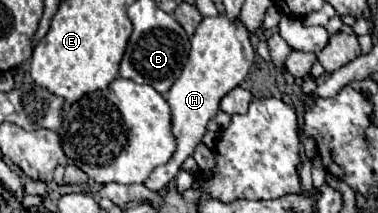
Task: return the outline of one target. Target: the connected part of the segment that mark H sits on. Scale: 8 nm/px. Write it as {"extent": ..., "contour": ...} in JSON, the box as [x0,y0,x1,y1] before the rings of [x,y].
{"extent":[144,16,254,192],"contour":[[[226,16],[204,18],[196,28],[196,34],[192,36],[190,44],[192,48],[184,70],[180,72],[172,88],[164,94],[172,112],[172,134],[176,138],[176,152],[164,166],[158,166],[144,182],[144,186],[154,192],[166,188],[176,178],[184,160],[194,154],[196,146],[206,134],[208,122],[220,110],[222,96],[226,96],[246,78],[248,68],[252,66],[254,60],[254,48],[250,44],[248,30],[242,24],[230,24]]]}

